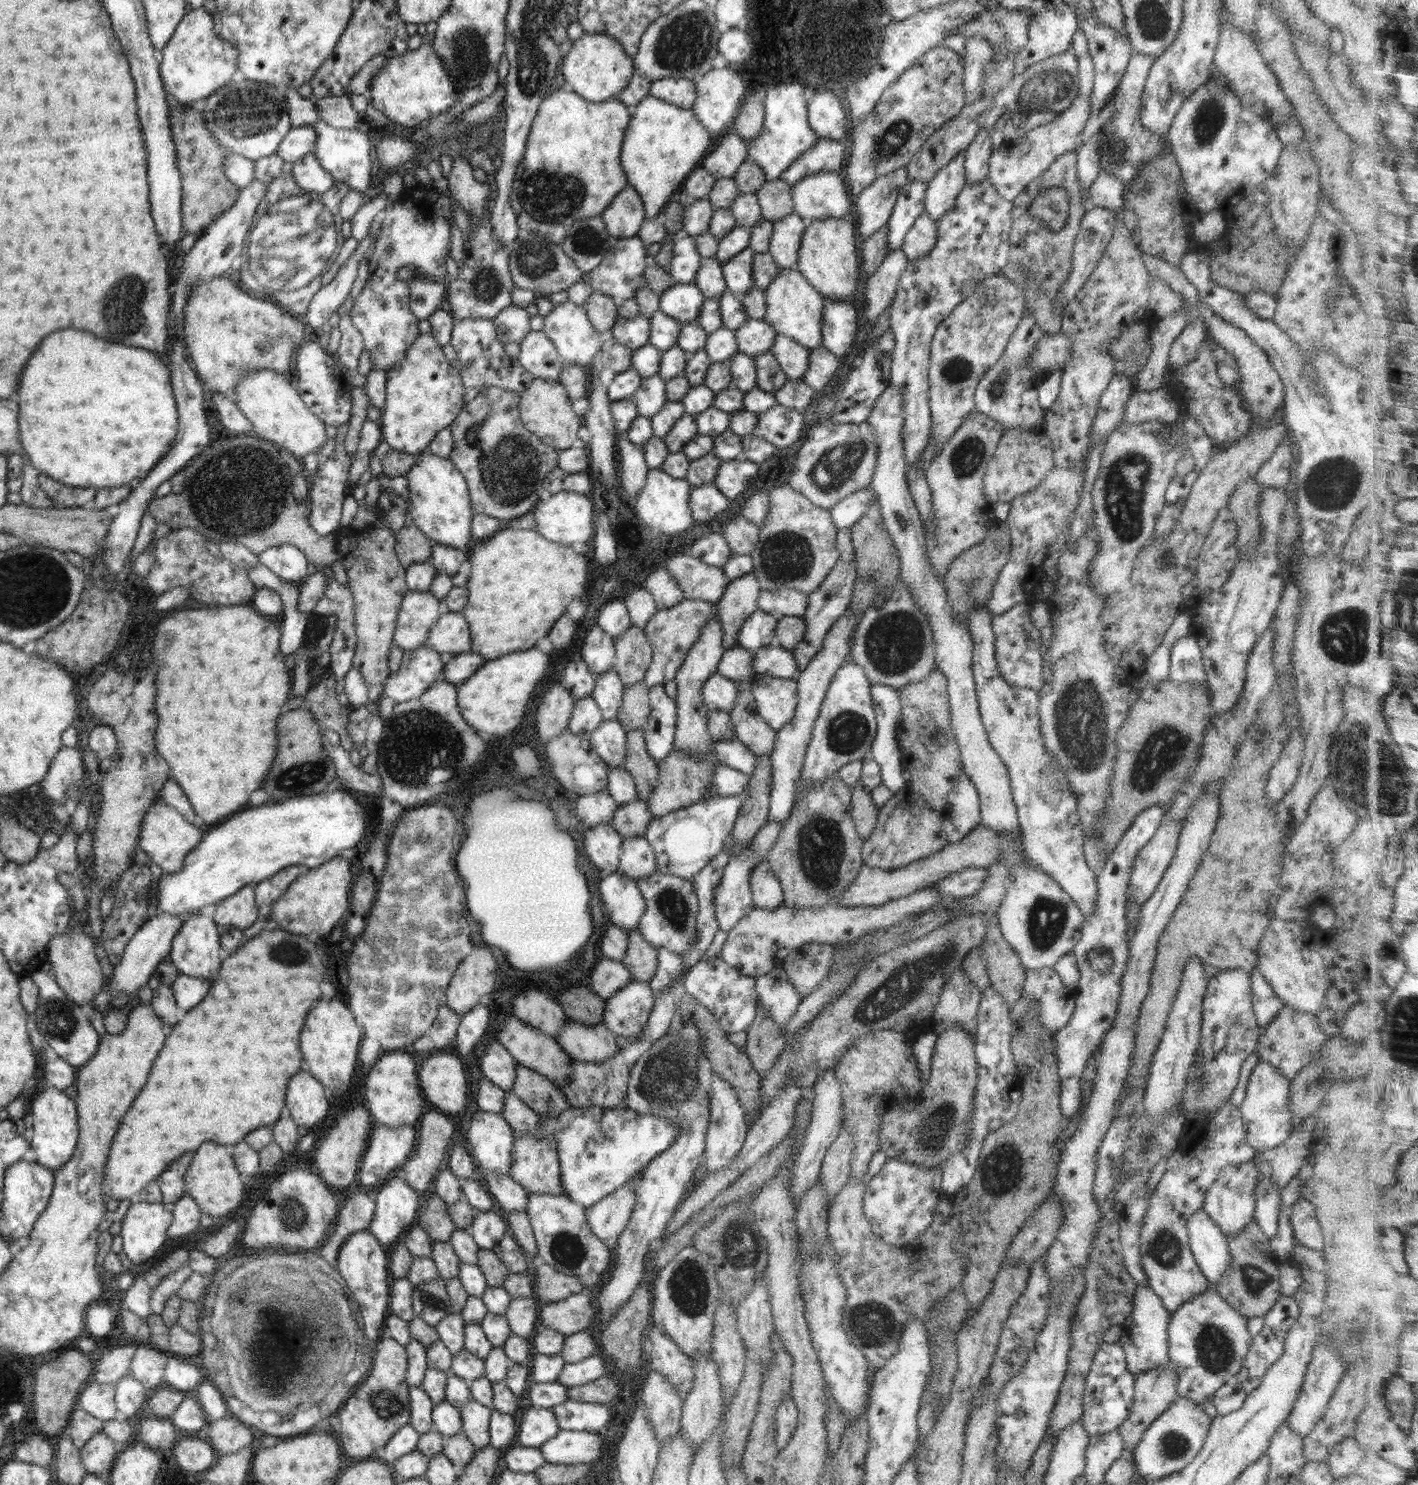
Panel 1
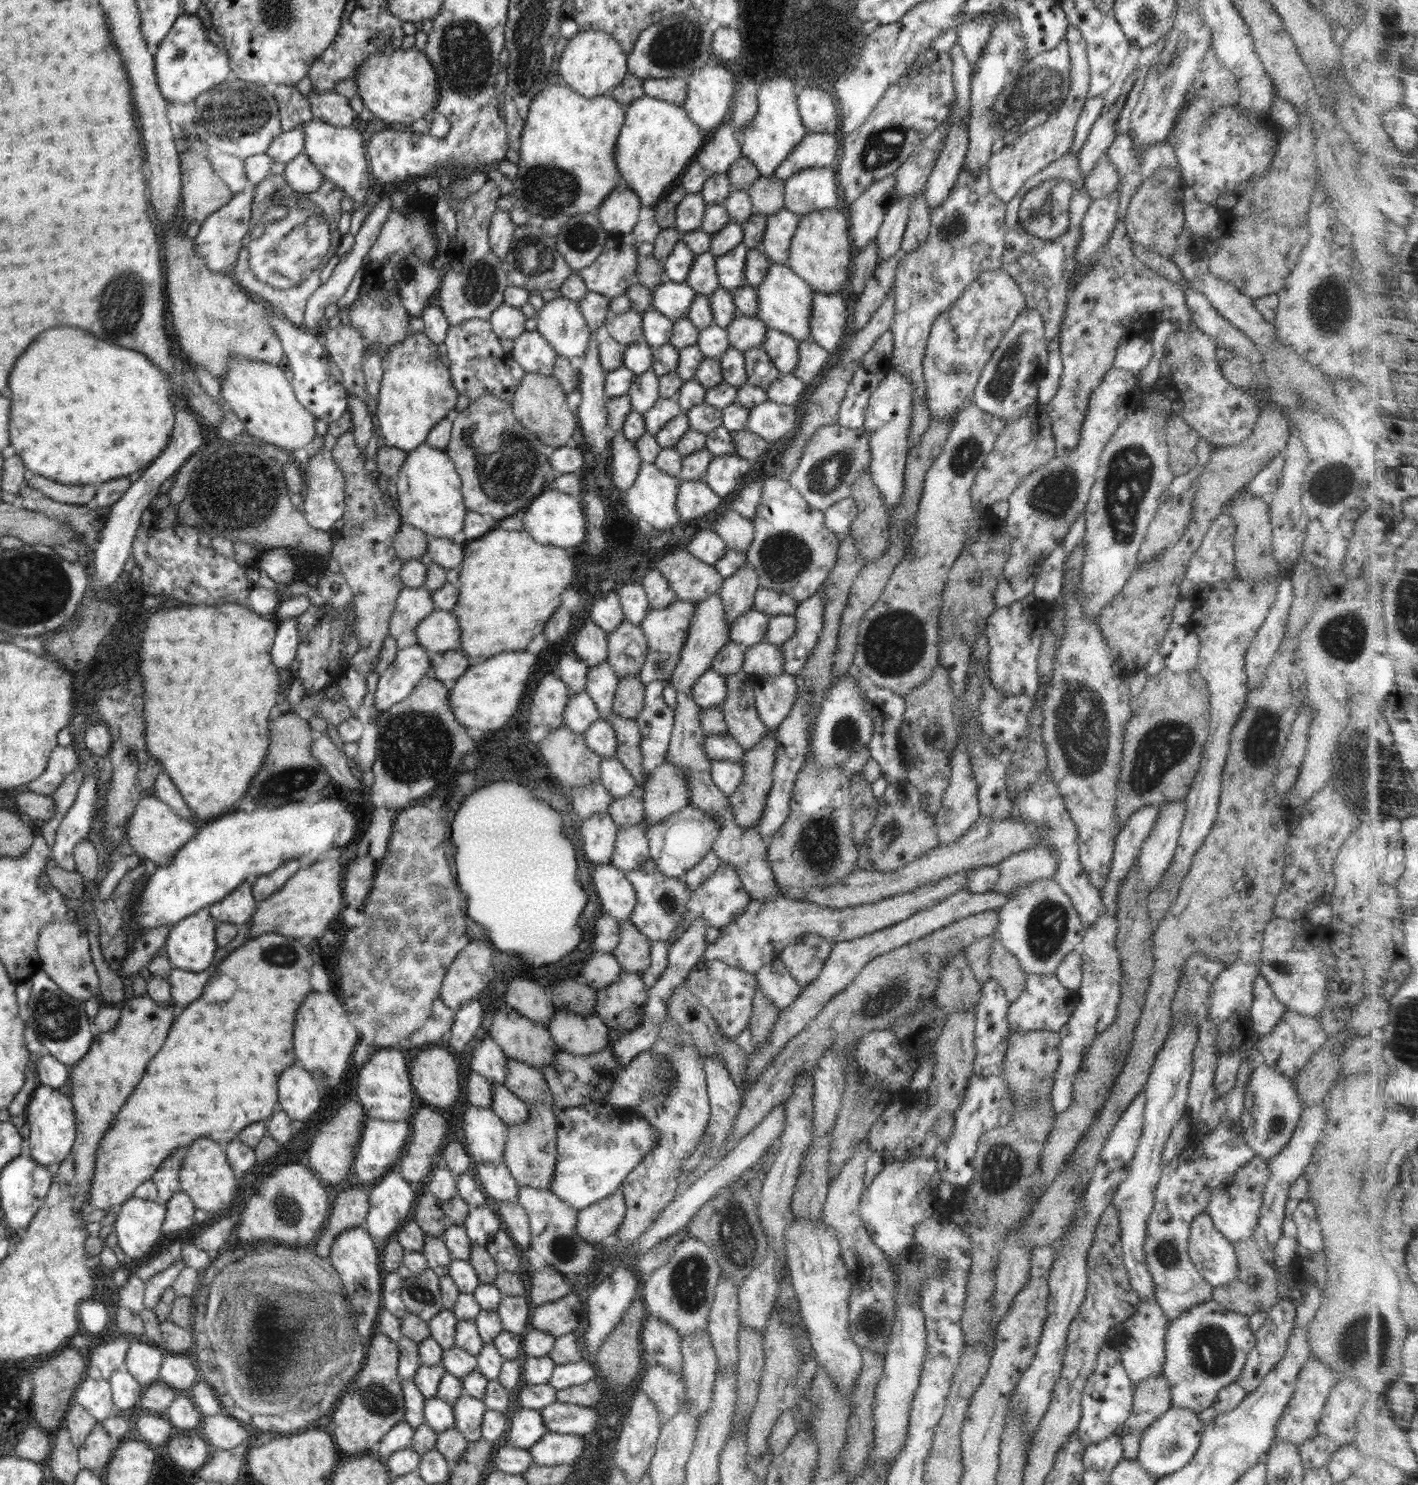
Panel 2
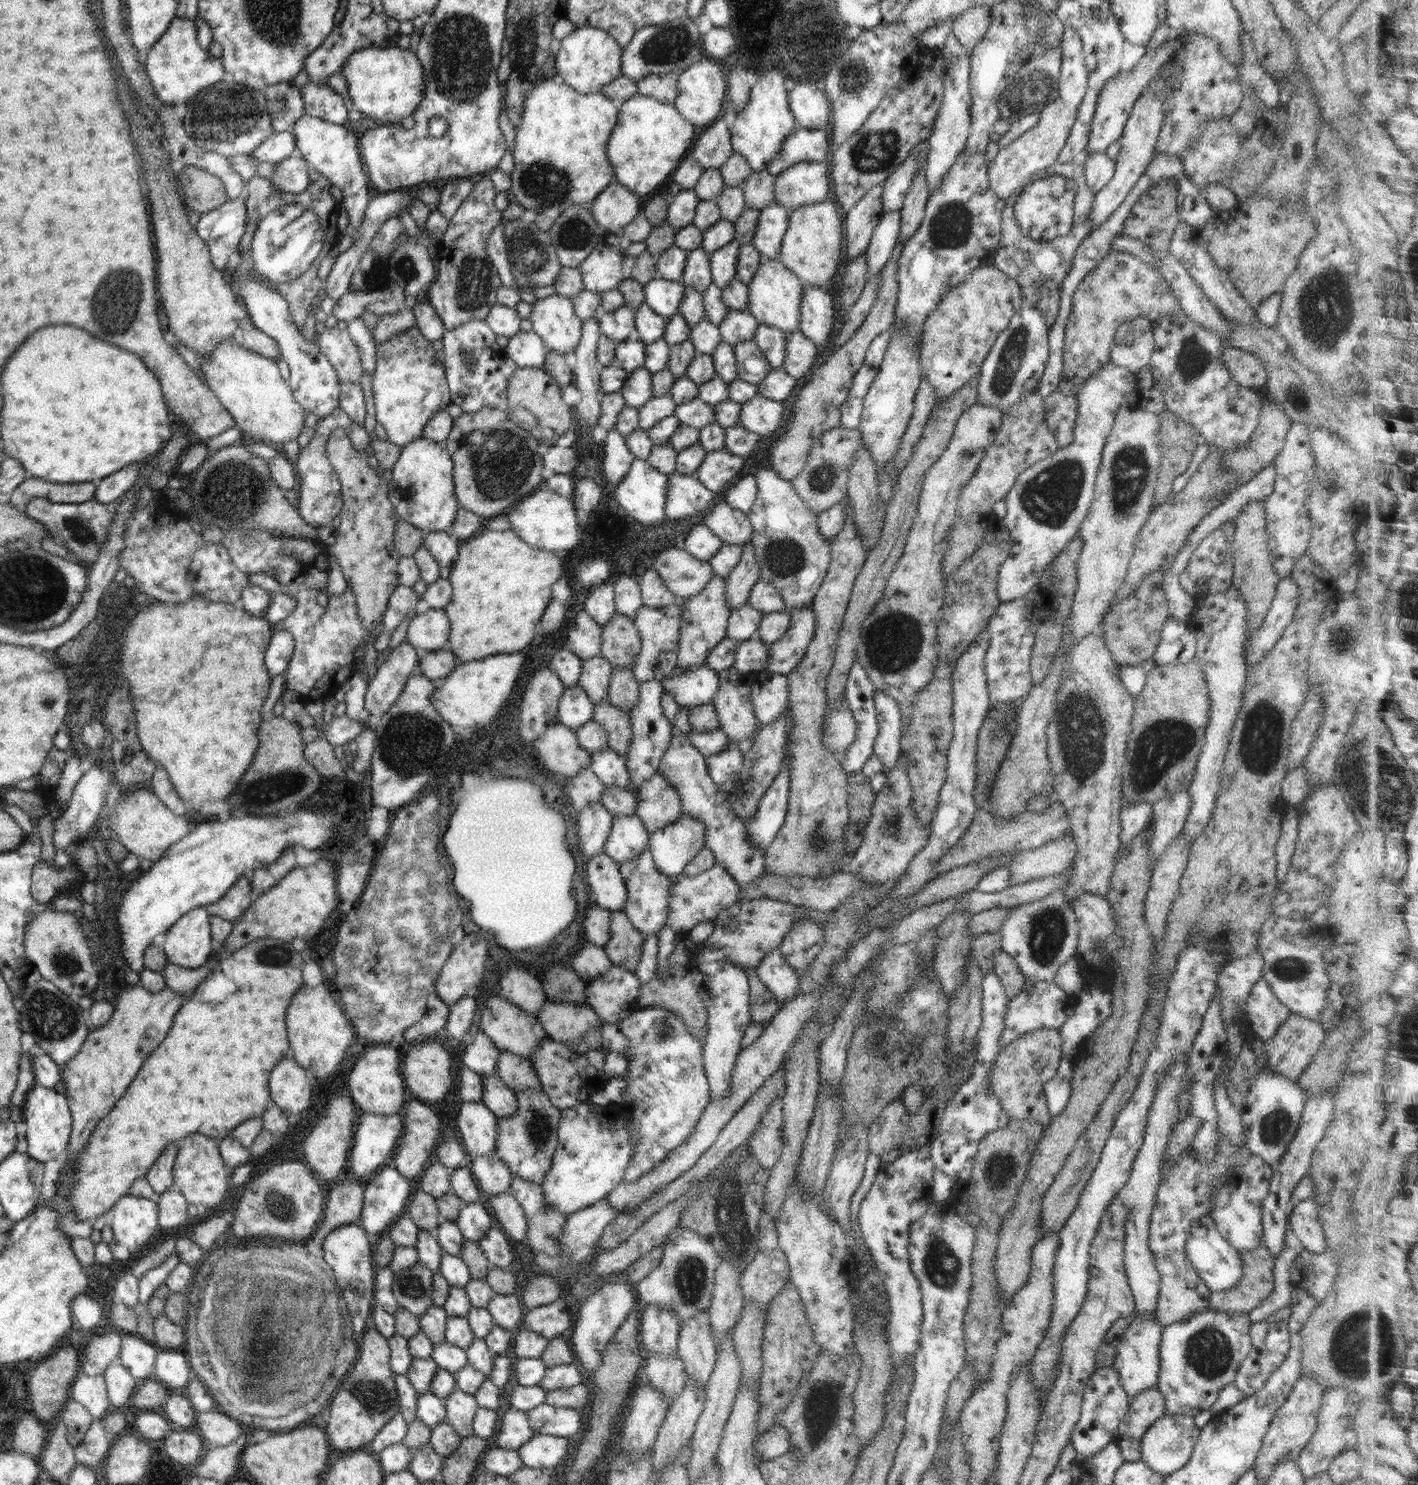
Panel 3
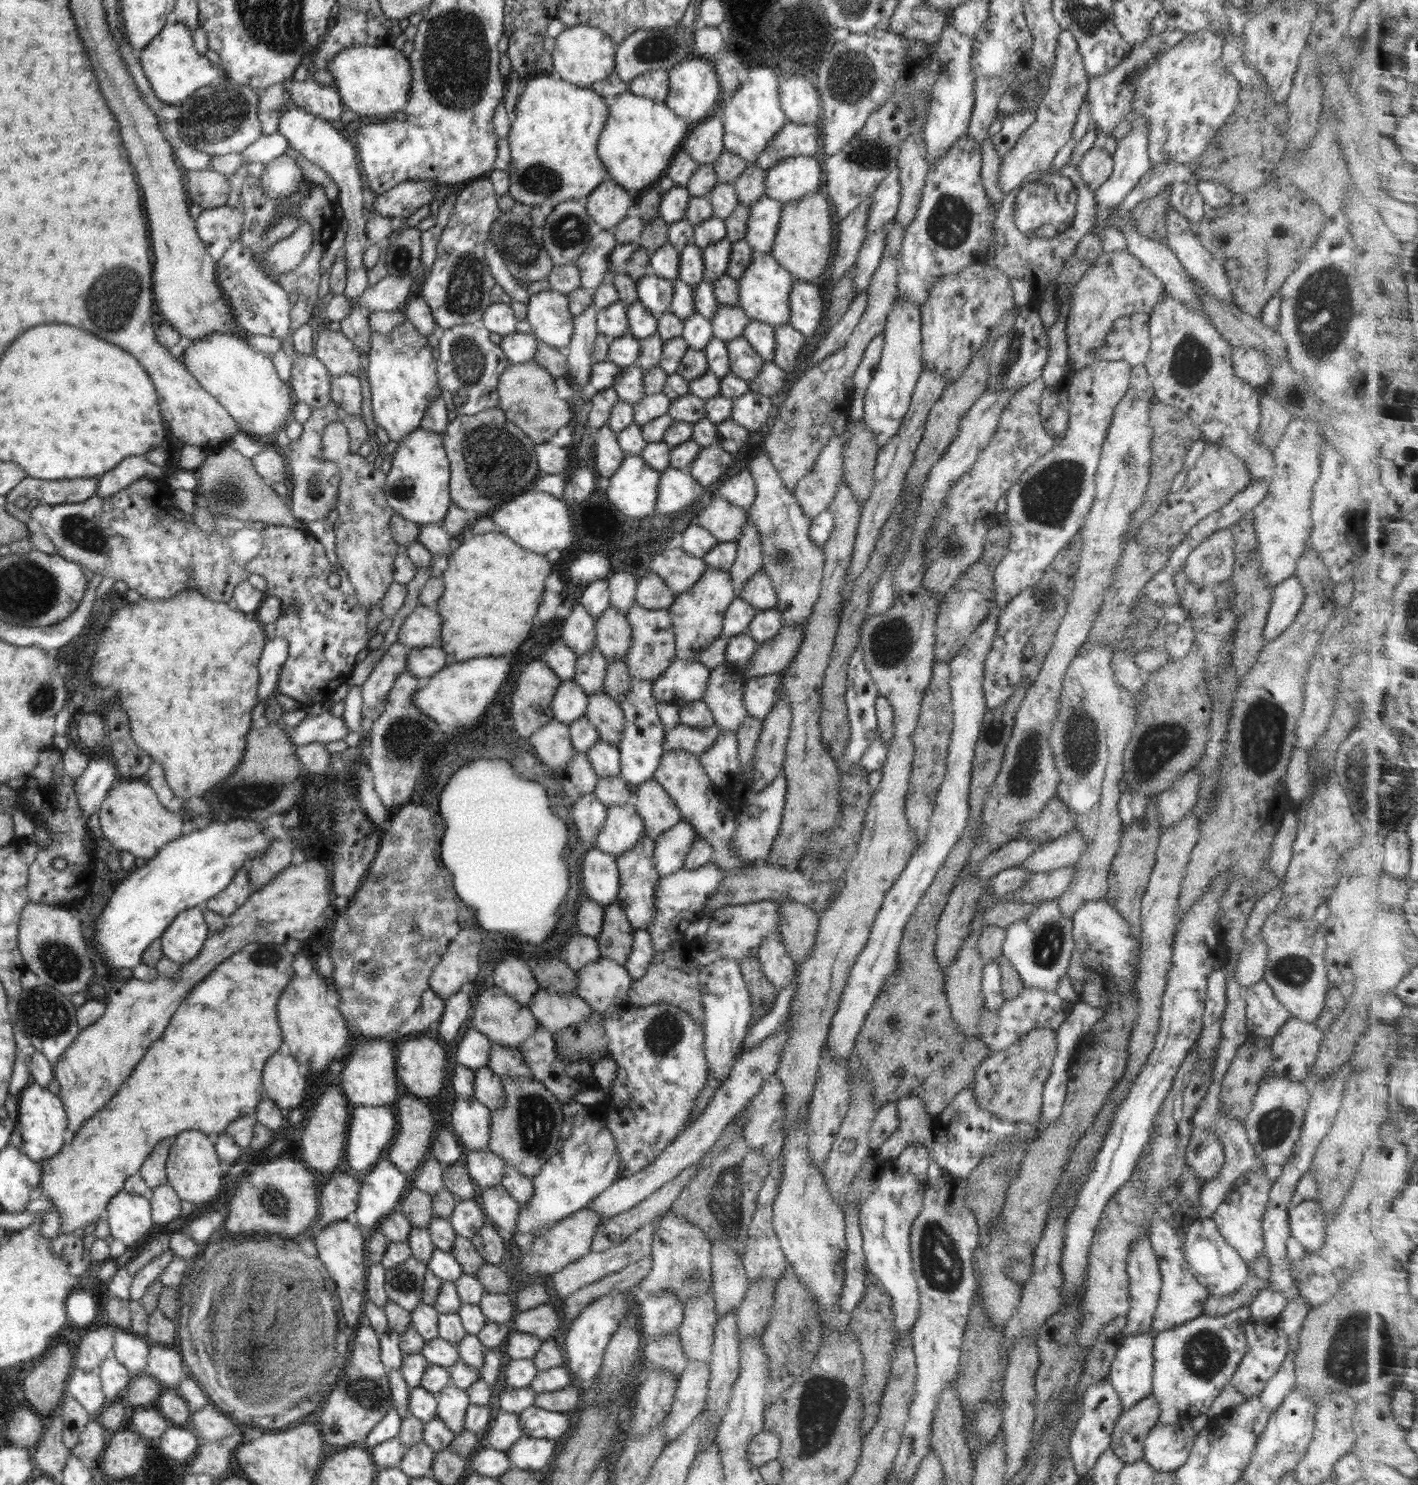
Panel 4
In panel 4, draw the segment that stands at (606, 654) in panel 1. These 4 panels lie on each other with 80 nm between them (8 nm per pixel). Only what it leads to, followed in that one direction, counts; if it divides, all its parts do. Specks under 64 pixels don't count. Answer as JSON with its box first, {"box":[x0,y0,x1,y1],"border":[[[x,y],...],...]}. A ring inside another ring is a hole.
{"box":[560,603,596,656],"border":[[[579,603],[565,619],[560,640],[577,656],[596,649],[595,618]]]}

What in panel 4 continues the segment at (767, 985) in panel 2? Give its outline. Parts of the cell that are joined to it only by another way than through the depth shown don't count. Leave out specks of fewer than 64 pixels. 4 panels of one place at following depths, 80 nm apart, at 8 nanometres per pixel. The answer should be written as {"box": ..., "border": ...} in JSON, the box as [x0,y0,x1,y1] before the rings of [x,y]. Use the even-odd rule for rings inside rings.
{"box":[757,934,796,992],"border":[[[778,934],[765,936],[760,943],[757,959],[760,961],[763,975],[779,992],[796,979],[796,963],[786,952],[786,947]]]}

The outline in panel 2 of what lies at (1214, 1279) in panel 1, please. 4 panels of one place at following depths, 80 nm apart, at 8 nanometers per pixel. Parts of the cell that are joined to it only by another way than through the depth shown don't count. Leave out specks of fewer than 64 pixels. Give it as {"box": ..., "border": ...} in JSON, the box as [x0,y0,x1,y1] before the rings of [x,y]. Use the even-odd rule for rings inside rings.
{"box":[1188,1214,1237,1287],"border":[[[1200,1214],[1190,1224],[1190,1238],[1188,1238],[1188,1255],[1197,1272],[1213,1287],[1224,1286],[1232,1282],[1237,1276],[1236,1254],[1232,1243],[1214,1226],[1213,1220],[1206,1214]]]}

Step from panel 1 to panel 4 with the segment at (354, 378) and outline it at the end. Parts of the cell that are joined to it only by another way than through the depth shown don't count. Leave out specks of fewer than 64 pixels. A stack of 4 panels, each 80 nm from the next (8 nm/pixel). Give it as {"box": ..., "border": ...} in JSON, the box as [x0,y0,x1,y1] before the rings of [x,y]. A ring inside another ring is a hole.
{"box":[312,328,361,376],"border":[[[329,328],[321,331],[312,353],[334,376],[346,373],[358,375],[357,371],[361,366],[359,348],[340,331],[332,331]]]}

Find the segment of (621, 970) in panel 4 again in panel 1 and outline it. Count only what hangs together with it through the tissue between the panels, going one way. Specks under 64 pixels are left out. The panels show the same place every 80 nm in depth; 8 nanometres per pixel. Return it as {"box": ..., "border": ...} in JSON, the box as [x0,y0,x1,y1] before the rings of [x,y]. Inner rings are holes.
{"box":[603,979,655,1038],"border":[[[632,979],[626,986],[618,989],[616,994],[613,994],[609,999],[605,999],[603,1024],[615,1035],[620,1035],[624,1038],[640,1036],[655,1003],[653,996],[653,990],[648,984]]]}

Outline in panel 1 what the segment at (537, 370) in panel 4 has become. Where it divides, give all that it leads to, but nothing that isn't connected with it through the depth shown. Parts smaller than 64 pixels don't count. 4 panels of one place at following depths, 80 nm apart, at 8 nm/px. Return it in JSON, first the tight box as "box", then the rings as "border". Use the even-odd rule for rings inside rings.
{"box":[519,377,583,451],"border":[[[534,377],[519,395],[521,421],[544,445],[563,451],[580,444],[578,428],[583,426],[583,419],[574,412],[572,400],[562,384]]]}

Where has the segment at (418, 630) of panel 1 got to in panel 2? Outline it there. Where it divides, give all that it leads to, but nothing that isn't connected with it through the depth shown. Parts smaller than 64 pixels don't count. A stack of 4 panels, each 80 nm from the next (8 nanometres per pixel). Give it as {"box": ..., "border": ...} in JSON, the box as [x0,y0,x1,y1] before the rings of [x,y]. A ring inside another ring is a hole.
{"box":[389,586,436,639],"border":[[[424,586],[420,588],[404,587],[398,596],[389,624],[389,637],[394,639],[405,632],[416,635],[415,626],[436,609],[431,591]]]}

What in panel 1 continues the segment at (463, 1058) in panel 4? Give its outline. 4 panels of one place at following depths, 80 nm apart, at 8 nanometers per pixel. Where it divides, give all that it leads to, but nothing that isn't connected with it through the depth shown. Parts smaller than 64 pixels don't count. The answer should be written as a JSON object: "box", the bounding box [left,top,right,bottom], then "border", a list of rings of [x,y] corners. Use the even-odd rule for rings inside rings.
{"box":[480,1039,518,1091],"border":[[[496,1039],[486,1048],[480,1058],[482,1074],[496,1086],[510,1091],[516,1078],[518,1062]]]}

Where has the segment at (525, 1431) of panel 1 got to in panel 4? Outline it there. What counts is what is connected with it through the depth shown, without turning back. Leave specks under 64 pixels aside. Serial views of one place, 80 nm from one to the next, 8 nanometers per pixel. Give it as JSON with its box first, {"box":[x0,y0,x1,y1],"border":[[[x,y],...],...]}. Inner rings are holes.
{"box":[481,1409,525,1451],"border":[[[500,1409],[496,1416],[490,1419],[489,1429],[481,1438],[488,1448],[508,1451],[510,1445],[516,1443],[518,1438],[524,1435],[525,1432],[519,1421],[519,1413]]]}

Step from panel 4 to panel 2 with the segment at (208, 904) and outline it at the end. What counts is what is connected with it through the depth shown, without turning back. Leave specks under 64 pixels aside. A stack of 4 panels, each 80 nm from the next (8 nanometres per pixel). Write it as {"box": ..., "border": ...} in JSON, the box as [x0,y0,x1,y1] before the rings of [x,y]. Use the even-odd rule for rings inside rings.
{"box":[209,880,258,926],"border":[[[246,880],[220,902],[211,904],[209,913],[212,919],[236,926],[250,922],[258,903],[251,887],[251,880]]]}

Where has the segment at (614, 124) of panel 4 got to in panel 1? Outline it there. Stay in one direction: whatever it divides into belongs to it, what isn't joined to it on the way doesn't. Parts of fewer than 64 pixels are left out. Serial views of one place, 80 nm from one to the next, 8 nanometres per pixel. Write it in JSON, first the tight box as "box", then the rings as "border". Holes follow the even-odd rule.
{"box":[621,95,712,219],"border":[[[648,95],[632,109],[630,122],[625,130],[622,142],[621,165],[628,177],[628,185],[640,195],[645,208],[645,219],[660,219],[660,212],[665,208],[666,202],[672,198],[674,192],[682,189],[688,174],[701,166],[708,148],[712,144],[711,134],[698,120],[692,109],[680,108],[668,101]]]}

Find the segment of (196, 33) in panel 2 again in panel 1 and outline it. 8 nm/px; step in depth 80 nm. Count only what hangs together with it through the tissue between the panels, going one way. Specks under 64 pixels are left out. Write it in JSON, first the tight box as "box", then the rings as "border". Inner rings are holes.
{"box":[159,8,238,121],"border":[[[203,8],[184,13],[174,34],[162,49],[162,64],[159,66],[166,92],[177,102],[177,105],[169,107],[170,118],[177,121],[185,112],[184,109],[198,111],[196,102],[210,97],[224,86],[238,69],[237,62],[237,50],[214,31],[212,14]]]}

